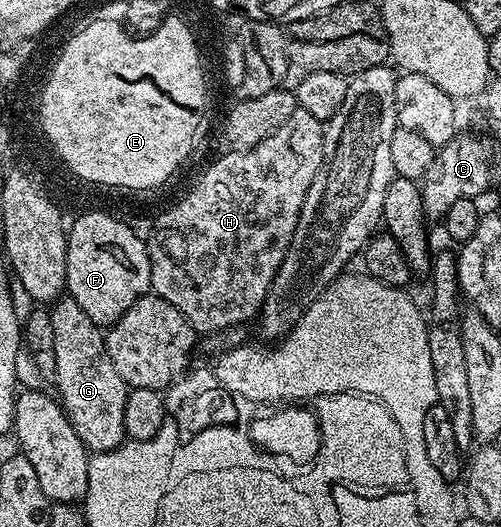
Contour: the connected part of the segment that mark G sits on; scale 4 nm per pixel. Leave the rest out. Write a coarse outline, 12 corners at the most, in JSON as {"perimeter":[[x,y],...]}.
{"perimeter":[[52,301],[59,403],[90,453],[127,439],[102,329]]}

